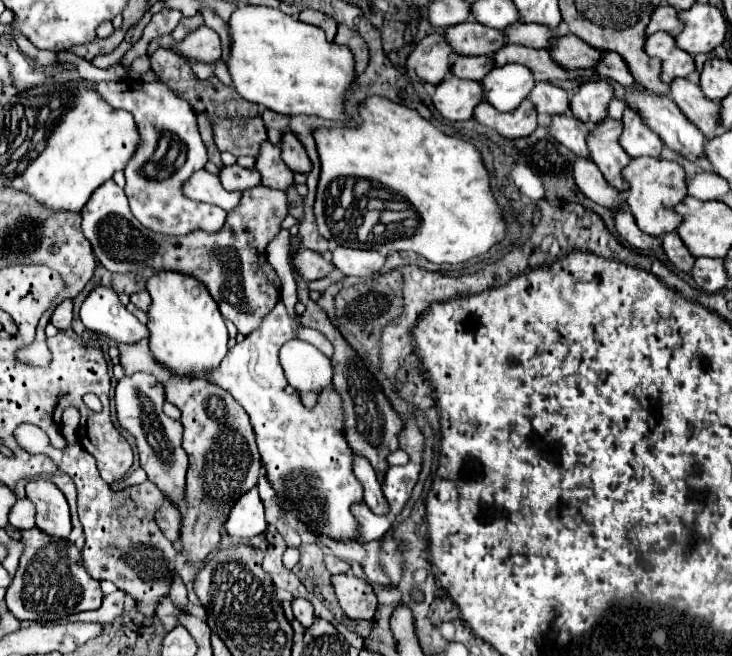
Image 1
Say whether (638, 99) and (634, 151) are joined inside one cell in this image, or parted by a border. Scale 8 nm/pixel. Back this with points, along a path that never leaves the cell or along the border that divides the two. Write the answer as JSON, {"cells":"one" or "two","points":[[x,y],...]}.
{"cells":"two","points":[[628,106],[636,110],[637,114],[641,115],[641,118],[644,118],[646,125],[649,125],[650,129],[659,135],[665,146]]}

